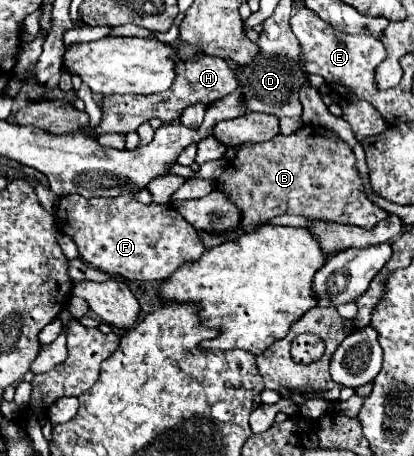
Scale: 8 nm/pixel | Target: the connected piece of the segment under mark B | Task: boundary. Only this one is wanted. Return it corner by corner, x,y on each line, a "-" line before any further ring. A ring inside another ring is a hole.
303,124
297,132
289,136
275,136
269,142
255,144
249,148
241,148
237,156
225,166
223,174
217,178
217,188
235,202
235,206
241,212
241,226
247,232
253,232
259,224
269,222
275,216
281,214
301,214
309,218
323,218
329,222
343,222
343,224
355,224
365,230
371,230
381,220
387,218
387,212
375,206
357,176
355,170
355,156
353,150
329,128

